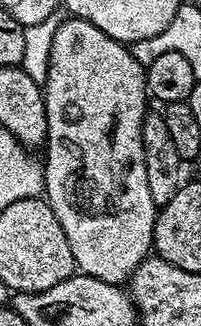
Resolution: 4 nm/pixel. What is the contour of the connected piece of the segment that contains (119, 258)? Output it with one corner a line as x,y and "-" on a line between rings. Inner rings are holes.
67,18
56,28
52,36
52,45
48,48
48,77
43,77
44,105
46,106
46,122
48,123
48,157
43,157
44,191
48,204
54,210
54,218
62,222
62,231
66,233
66,242
70,242
70,254
74,254
77,269
85,276
102,278
102,282
123,285
134,269
144,261
144,257
153,251
152,235
158,206
154,198
150,198
150,186
146,186
146,158
142,150
142,122
146,115
144,100
149,99
148,83
144,80
145,65
134,58
131,47
119,44
110,34
102,34
98,26
85,20

